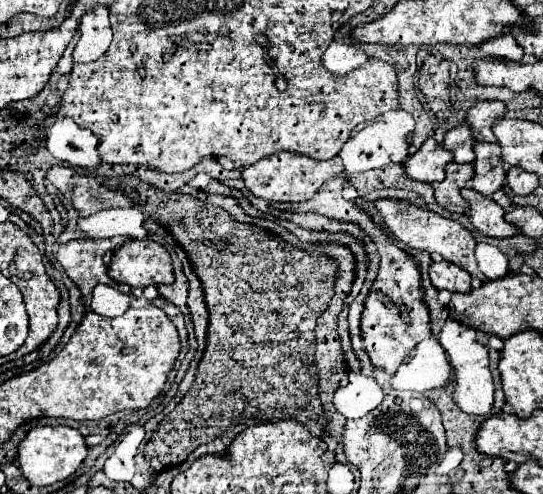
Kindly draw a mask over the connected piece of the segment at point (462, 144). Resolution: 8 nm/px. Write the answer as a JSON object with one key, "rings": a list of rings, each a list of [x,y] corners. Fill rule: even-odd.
{"rings":[[[460,124],[456,126],[454,130],[450,130],[444,138],[444,148],[450,150],[454,154],[454,162],[458,164],[466,164],[466,162],[474,162],[476,156],[474,156],[474,136],[472,132],[468,130],[466,124]]]}

